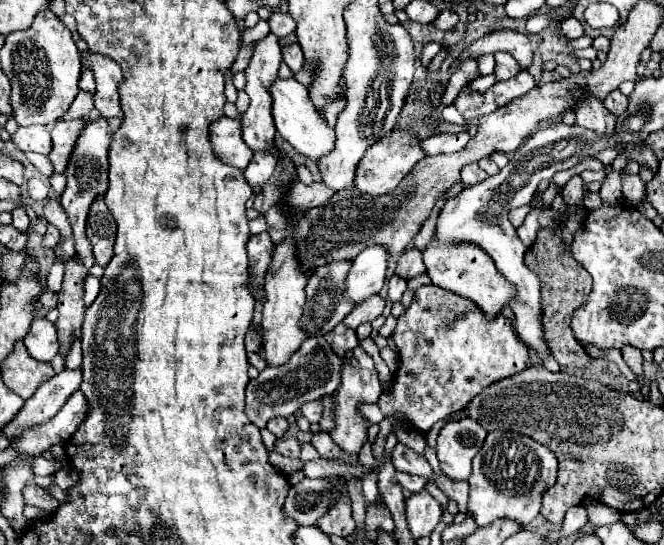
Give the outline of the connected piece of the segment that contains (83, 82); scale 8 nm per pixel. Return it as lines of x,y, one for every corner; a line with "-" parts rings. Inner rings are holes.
83,64
81,78
79,82
80,89
95,93
96,83
92,71

